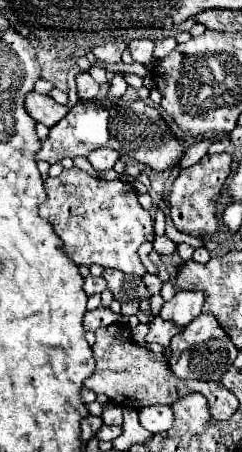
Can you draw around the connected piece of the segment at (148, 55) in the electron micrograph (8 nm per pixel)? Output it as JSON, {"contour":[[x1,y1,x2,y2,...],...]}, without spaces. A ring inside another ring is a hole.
{"contour":[[150,39,132,41,128,47,130,47,130,53,132,53,134,61,138,61,138,63,142,63,142,65,150,63,152,57,154,57,154,41,150,41]]}

